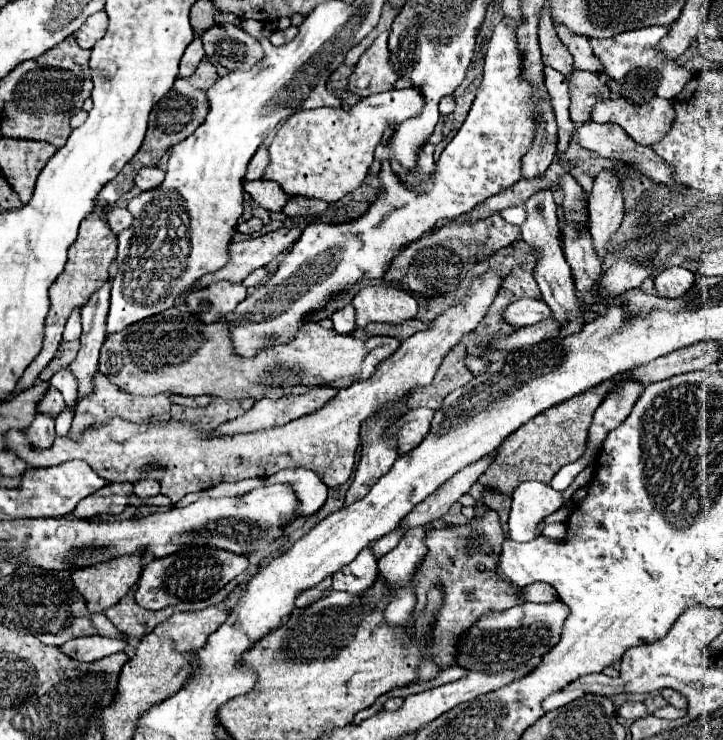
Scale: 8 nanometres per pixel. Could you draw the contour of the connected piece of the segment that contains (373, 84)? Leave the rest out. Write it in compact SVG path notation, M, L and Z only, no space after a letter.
M382 33L374 39L374 43L362 53L360 61L356 63L356 69L348 79L348 91L360 97L368 97L392 89L396 79L398 73L390 69L388 33Z

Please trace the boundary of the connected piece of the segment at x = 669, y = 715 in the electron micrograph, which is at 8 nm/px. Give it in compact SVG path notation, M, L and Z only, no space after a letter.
M666 705L666 707L658 709L658 711L654 711L654 715L656 717L664 717L664 719L676 719L676 717L684 717L686 709L678 709L674 705Z

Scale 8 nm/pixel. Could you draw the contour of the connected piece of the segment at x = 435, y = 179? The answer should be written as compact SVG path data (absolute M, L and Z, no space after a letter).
M500 23L494 27L486 45L484 79L472 109L456 137L442 151L436 173L418 189L408 189L384 165L378 199L364 217L342 225L308 225L272 279L250 293L234 313L224 317L230 323L236 353L252 357L266 345L264 339L270 335L276 335L280 341L290 341L296 325L310 311L320 309L334 293L350 289L362 275L368 279L382 277L398 251L420 239L438 221L468 213L484 199L512 187L522 177L520 159L534 137L534 105L530 97L540 97L528 85L520 83L518 73L520 57L514 45L514 31L510 31L510 25Z

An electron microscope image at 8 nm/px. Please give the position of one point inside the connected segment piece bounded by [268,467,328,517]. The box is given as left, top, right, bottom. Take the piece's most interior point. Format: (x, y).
(311, 490)

